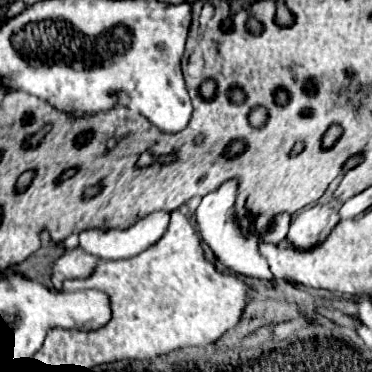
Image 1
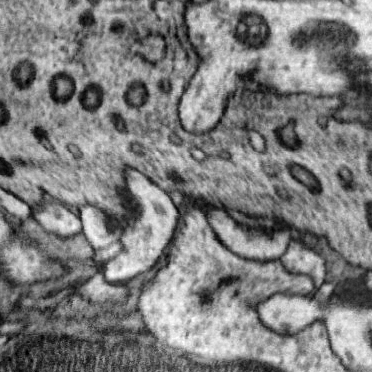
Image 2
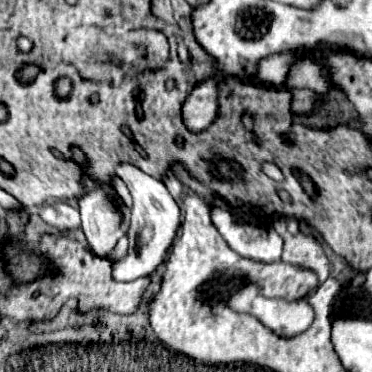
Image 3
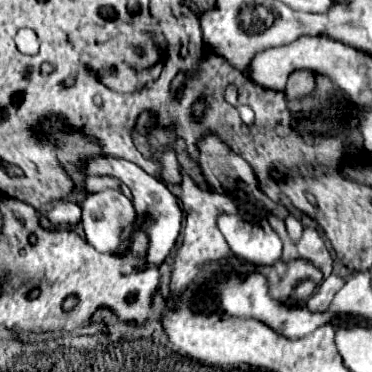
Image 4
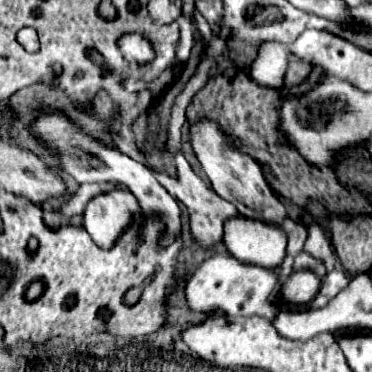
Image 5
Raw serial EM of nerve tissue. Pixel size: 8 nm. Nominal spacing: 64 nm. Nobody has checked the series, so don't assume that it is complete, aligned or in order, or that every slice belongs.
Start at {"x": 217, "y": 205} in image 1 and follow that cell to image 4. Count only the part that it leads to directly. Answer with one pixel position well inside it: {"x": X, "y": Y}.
{"x": 158, "y": 212}

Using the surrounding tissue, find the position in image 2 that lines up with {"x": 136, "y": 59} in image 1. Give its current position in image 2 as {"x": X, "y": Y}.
{"x": 235, "y": 59}

